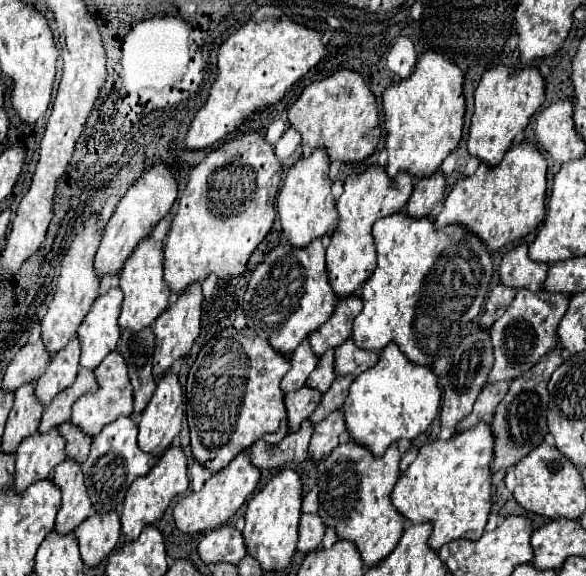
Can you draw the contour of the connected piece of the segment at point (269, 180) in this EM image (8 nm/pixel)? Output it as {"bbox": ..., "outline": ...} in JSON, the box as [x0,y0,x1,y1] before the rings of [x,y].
{"bbox":[164,133,282,295],"outline":[[[260,133],[236,135],[226,145],[220,145],[218,149],[208,153],[204,161],[192,169],[164,241],[164,281],[172,293],[180,295],[192,283],[202,283],[208,275],[216,275],[218,279],[228,281],[246,271],[250,255],[272,229],[276,217],[274,201],[280,191],[282,171],[282,163],[276,159],[274,149],[266,145],[264,135]]]}

